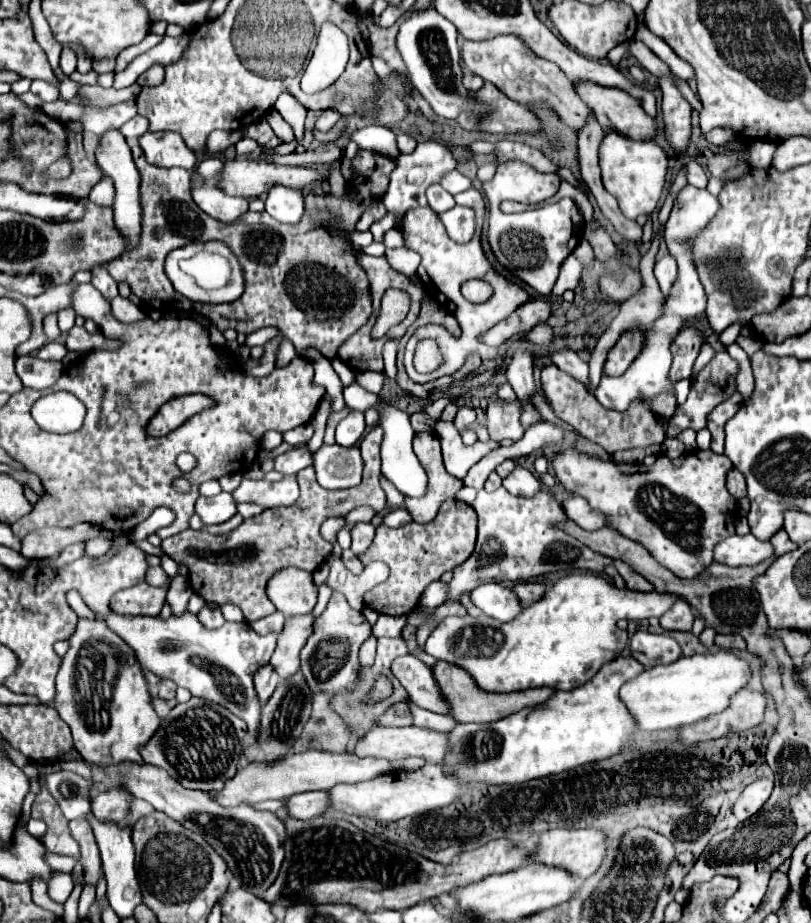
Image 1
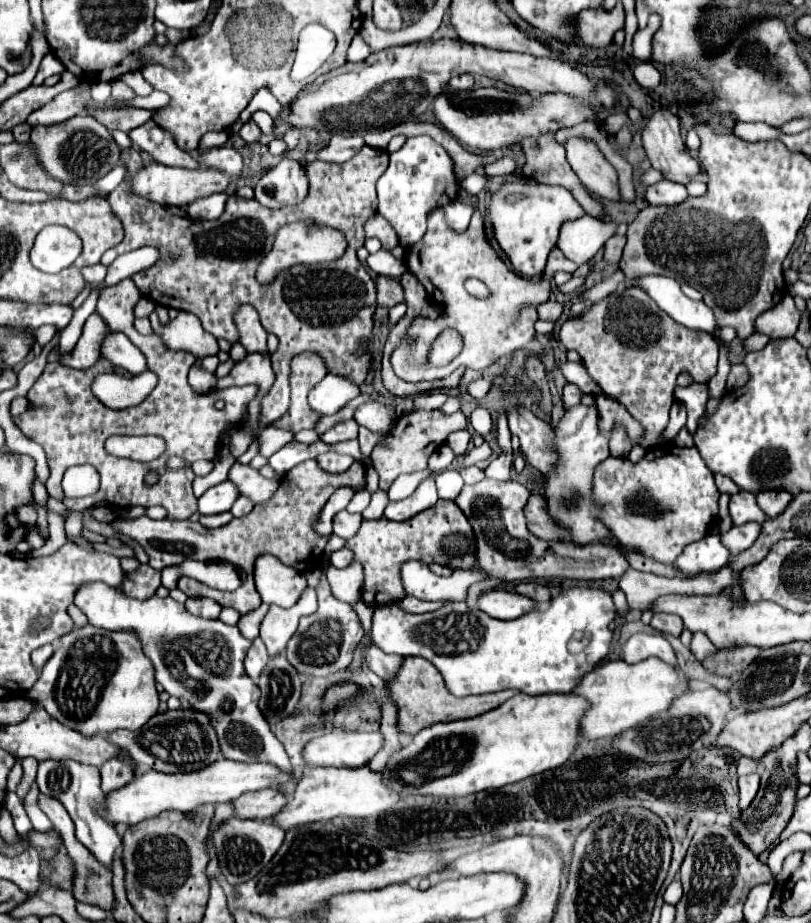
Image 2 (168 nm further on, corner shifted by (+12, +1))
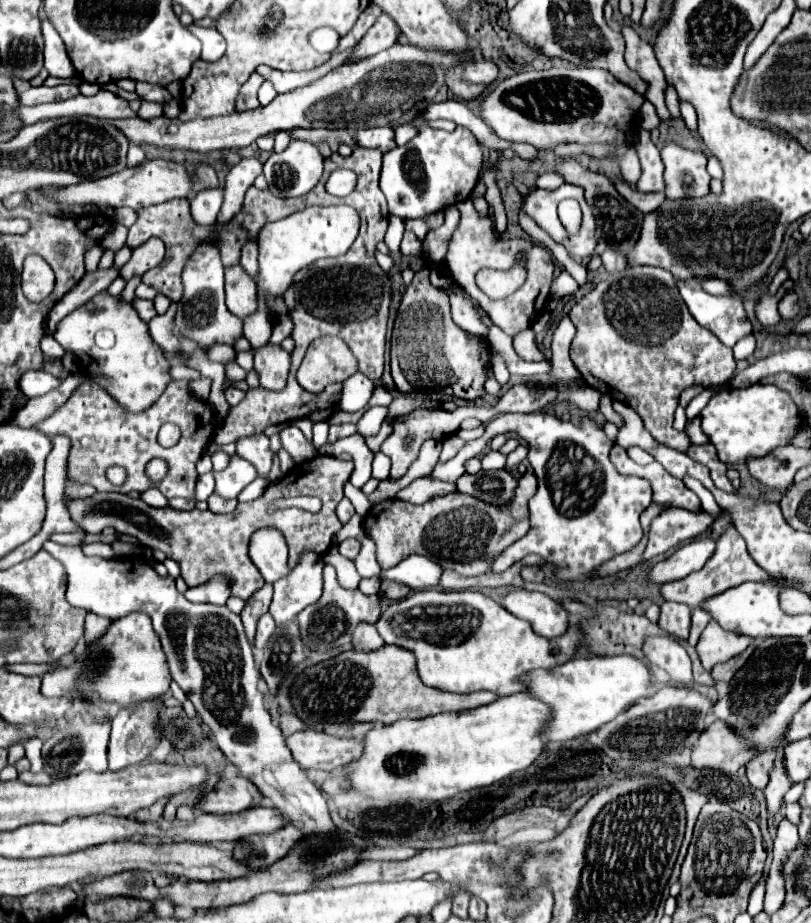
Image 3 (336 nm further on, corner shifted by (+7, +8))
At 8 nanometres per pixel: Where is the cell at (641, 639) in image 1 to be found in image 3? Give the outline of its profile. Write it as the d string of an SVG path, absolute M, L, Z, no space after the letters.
M654 636L644 642L646 660L668 672L670 680L682 686L690 686L692 680L692 662L680 642L672 636Z

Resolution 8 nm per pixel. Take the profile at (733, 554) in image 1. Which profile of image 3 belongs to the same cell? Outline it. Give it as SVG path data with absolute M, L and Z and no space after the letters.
M708 538L692 540L690 544L678 548L670 558L656 562L648 570L646 580L656 586L666 584L668 580L680 580L688 576L690 572L700 570L706 564L706 560L714 554L714 550L716 550L716 544Z

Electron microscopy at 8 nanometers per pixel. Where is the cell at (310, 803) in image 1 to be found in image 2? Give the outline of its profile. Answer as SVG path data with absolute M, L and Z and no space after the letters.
M265 789L265 791L247 793L239 799L235 799L233 805L235 805L237 817L271 819L287 805L287 795L283 791L277 791L277 789Z

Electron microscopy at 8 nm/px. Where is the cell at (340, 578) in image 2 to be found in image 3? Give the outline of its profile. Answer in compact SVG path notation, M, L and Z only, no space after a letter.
M360 534L360 542L362 542L362 550L358 554L358 558L354 560L356 570L362 578L370 578L370 576L378 576L380 574L380 566L376 562L376 554L374 554L374 540L370 540L368 534Z

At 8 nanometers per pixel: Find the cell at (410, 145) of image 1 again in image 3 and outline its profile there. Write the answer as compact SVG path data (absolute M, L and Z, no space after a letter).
M410 124L400 126L400 128L396 128L396 144L398 144L398 146L404 146L404 144L406 144L408 140L412 140L416 134L418 134L418 130L416 130L414 126L410 126Z

